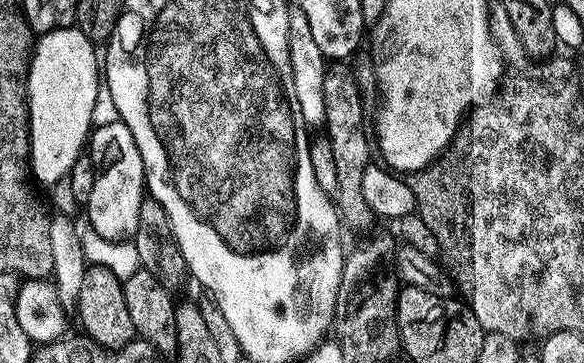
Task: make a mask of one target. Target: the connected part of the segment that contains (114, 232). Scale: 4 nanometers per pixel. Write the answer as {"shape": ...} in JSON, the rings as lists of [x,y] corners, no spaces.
{"shape":[[[119,120],[95,126],[90,134],[90,149],[93,154],[108,152],[112,162],[96,173],[90,199],[86,202],[87,224],[107,240],[127,242],[139,231],[140,209],[146,200],[146,166],[138,151],[138,143],[134,143],[134,135],[130,135],[124,122]]]}

